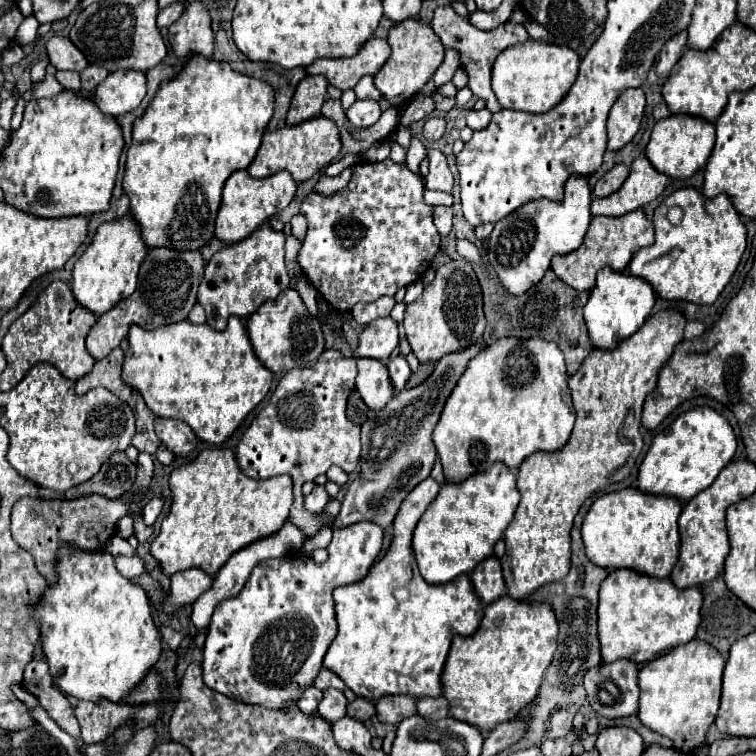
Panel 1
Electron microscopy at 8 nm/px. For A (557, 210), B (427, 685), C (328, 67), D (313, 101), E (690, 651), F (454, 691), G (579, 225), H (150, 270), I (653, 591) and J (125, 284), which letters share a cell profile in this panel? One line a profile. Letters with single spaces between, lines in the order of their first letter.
A G
B
C
D
E
F
H
I
J

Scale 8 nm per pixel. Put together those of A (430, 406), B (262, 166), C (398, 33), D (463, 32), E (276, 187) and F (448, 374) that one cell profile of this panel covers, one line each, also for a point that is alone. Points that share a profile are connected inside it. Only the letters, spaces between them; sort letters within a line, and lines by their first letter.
A F
B
C
D
E

